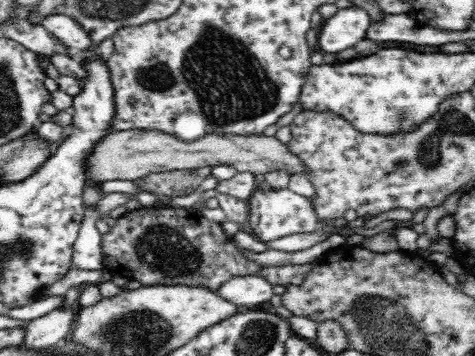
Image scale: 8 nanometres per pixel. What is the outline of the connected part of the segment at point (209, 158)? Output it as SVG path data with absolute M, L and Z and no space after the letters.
M149 130L113 132L103 136L86 159L86 170L91 175L91 184L100 186L114 180L140 182L152 173L168 173L179 170L201 169L205 166L233 166L238 172L251 172L253 175L285 170L289 175L303 173L303 162L288 152L288 147L276 137L265 135L246 136L205 136L189 144L175 136Z

